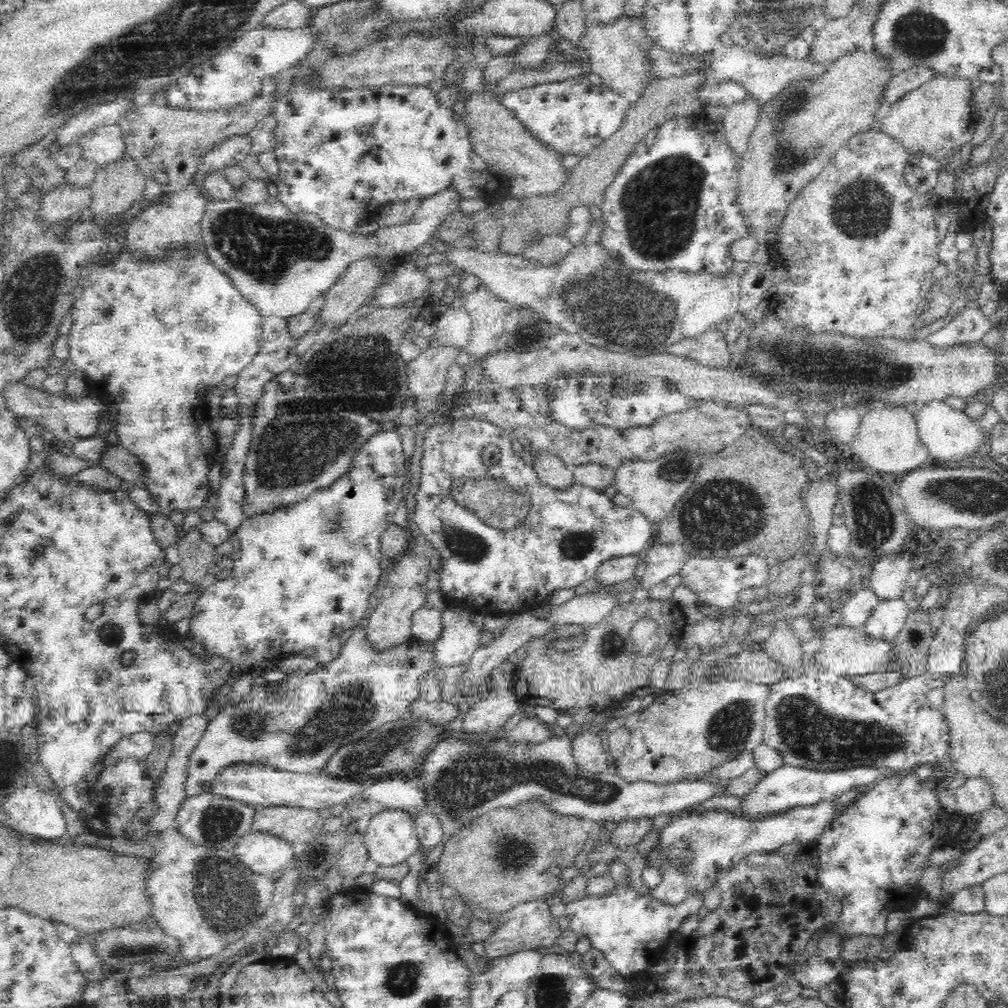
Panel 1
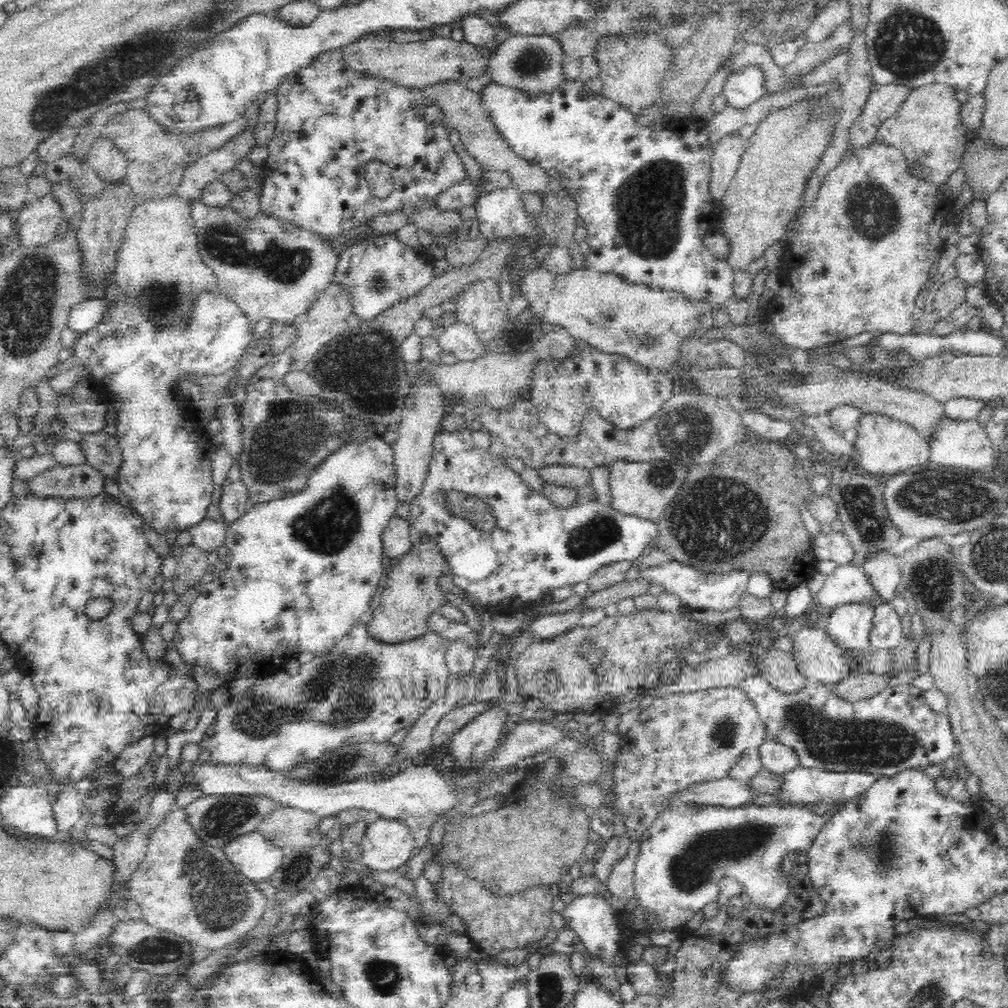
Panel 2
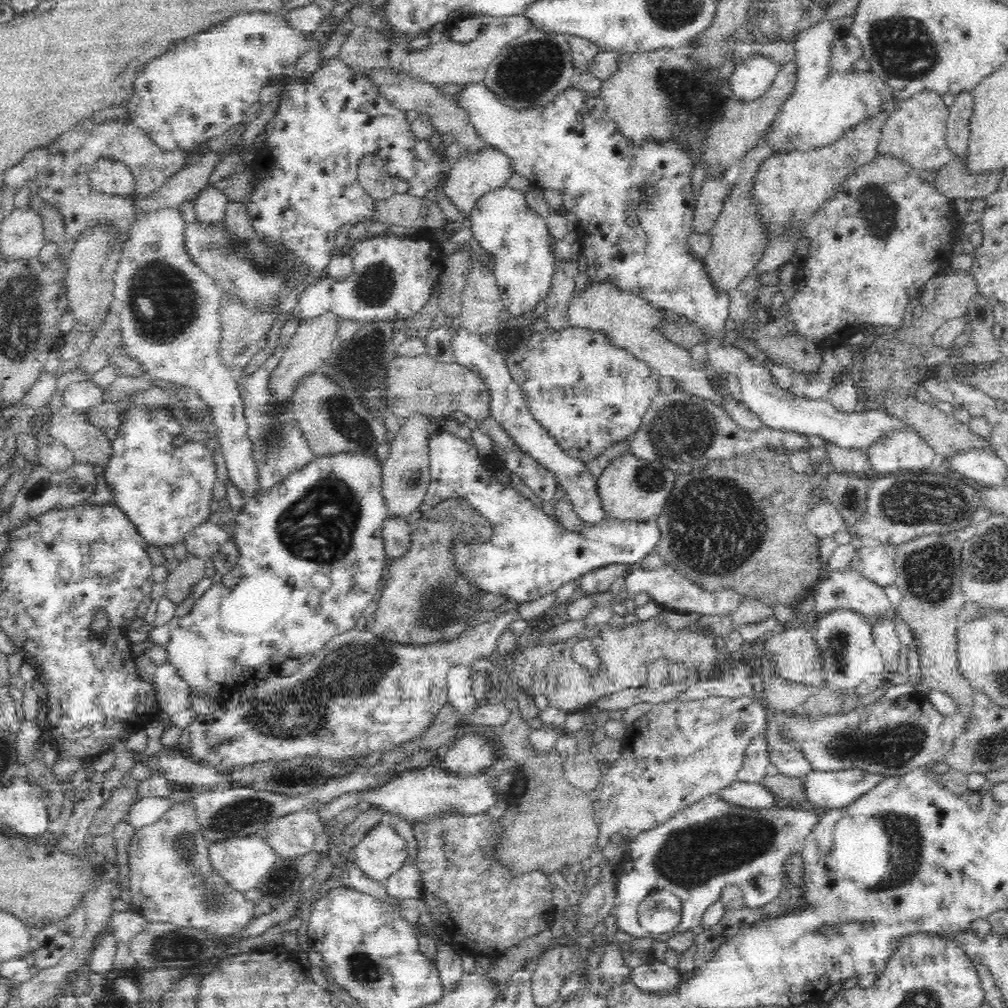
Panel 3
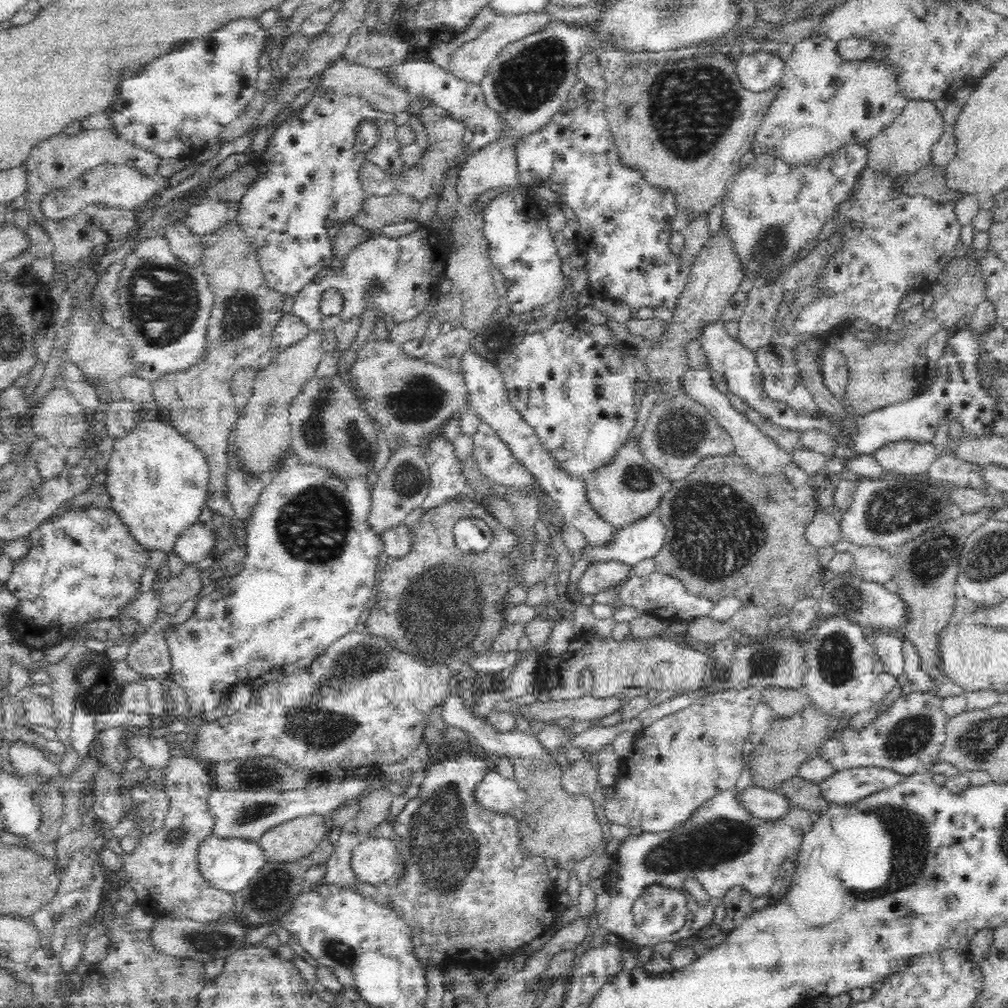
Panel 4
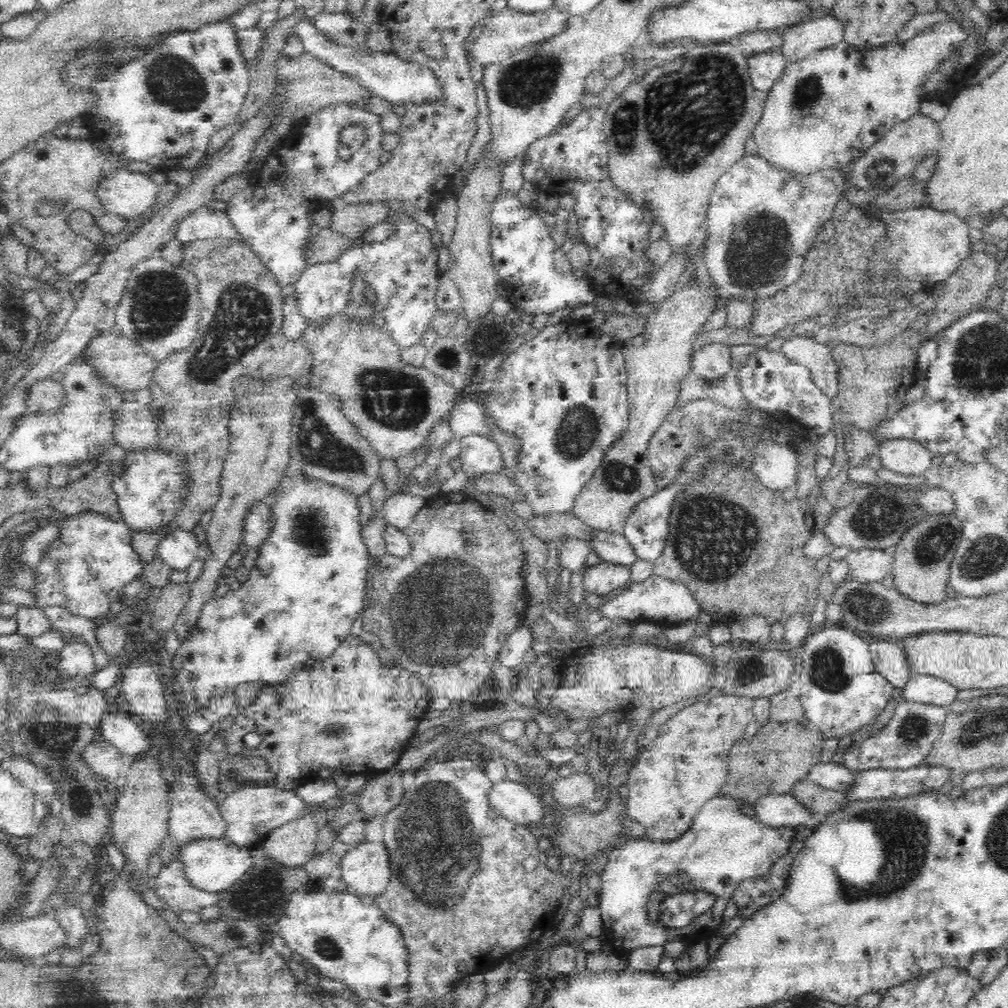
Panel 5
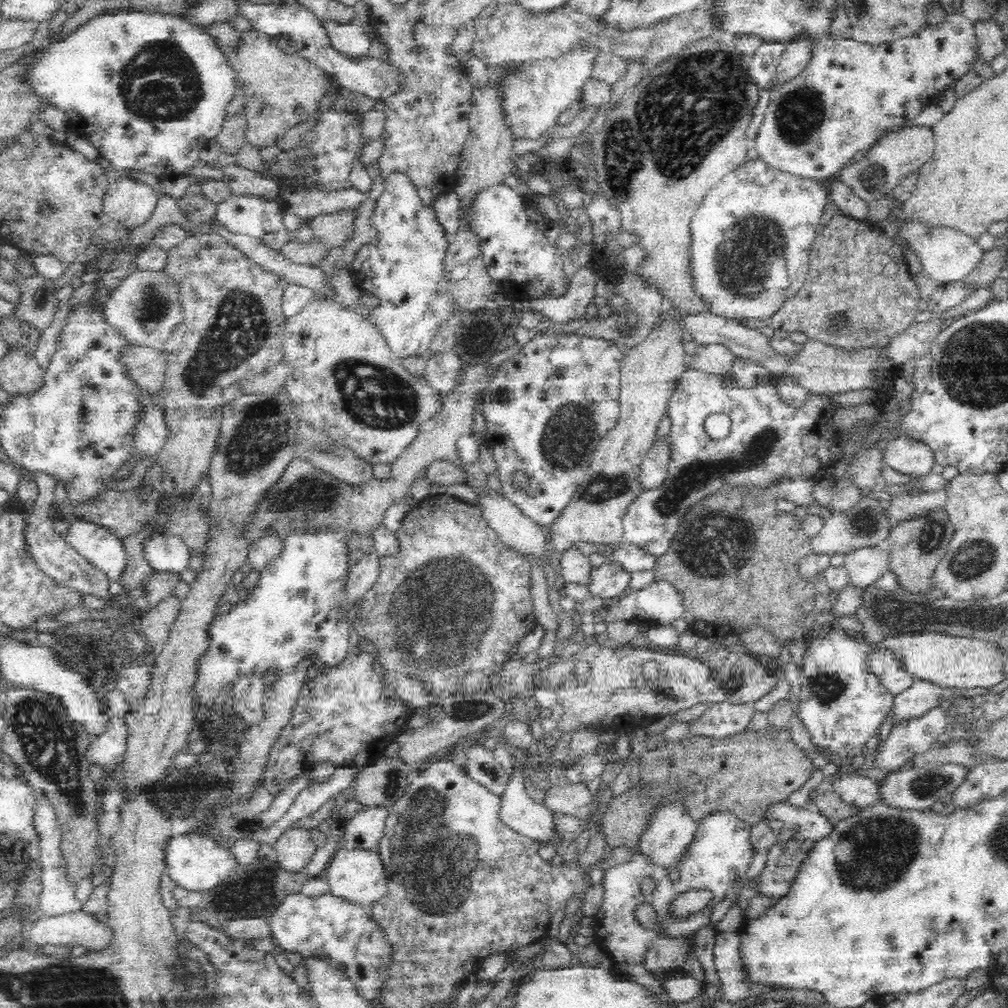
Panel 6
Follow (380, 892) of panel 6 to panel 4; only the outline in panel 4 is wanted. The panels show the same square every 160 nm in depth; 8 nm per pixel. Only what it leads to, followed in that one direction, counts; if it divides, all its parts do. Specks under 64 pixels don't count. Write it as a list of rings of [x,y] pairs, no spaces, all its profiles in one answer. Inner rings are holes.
[[[368,837],[352,852],[351,867],[361,882],[386,883],[400,871],[398,847],[390,838]]]

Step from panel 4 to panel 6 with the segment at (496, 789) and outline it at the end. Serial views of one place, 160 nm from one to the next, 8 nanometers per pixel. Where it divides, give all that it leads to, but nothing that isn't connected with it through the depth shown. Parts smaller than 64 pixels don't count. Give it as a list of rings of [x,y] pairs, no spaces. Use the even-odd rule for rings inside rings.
[[[520,773],[513,774],[501,794],[499,817],[516,832],[544,843],[556,844],[556,849],[562,852],[569,838],[564,839],[555,834],[553,810],[544,802],[538,804],[530,798],[525,781]]]

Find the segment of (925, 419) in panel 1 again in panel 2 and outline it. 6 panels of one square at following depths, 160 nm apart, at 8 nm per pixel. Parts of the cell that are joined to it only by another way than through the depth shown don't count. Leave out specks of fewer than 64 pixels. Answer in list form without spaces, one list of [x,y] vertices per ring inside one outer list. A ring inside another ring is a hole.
[[[944,416],[938,426],[932,432],[932,440],[929,442],[930,460],[933,464],[946,467],[958,467],[962,470],[991,472],[997,466],[994,448],[988,438],[988,432],[984,424],[978,420],[953,420]]]

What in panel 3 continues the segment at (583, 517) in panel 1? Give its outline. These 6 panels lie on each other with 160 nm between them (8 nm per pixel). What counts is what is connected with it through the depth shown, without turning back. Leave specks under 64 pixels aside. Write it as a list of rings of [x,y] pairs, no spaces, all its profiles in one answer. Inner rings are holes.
[[[448,432],[436,433],[429,443],[430,485],[423,504],[419,510],[423,513],[436,507],[441,499],[461,497],[485,516],[493,528],[492,536],[483,542],[467,542],[456,537],[451,546],[453,564],[456,571],[483,594],[506,596],[506,600],[523,603],[536,600],[556,592],[560,586],[580,580],[588,572],[608,567],[612,564],[640,566],[640,562],[649,556],[660,540],[660,529],[655,521],[620,520],[606,517],[601,521],[590,523],[583,521],[579,531],[572,531],[560,521],[550,518],[540,506],[524,498],[518,490],[504,485],[503,480],[484,464],[484,458],[478,452],[475,441],[457,438]]]

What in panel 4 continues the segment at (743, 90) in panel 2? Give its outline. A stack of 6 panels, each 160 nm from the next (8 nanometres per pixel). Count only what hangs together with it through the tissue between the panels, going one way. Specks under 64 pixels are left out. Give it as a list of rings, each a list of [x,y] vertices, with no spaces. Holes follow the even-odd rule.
[[[766,50],[743,53],[735,61],[735,71],[742,87],[752,93],[764,93],[779,85],[784,66],[784,60]]]

